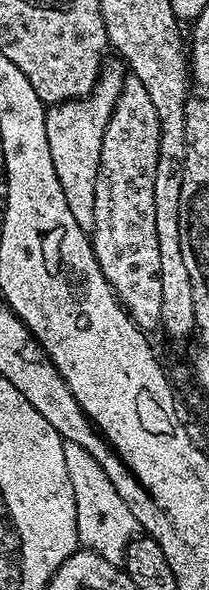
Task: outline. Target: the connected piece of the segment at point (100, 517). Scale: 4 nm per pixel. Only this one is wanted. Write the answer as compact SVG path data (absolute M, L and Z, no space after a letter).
M76 441L64 442L64 462L68 469L68 481L72 481L72 497L76 497L76 529L79 544L85 550L95 551L104 561L121 564L126 557L126 547L139 534L140 528L132 509L124 505L120 493L108 481L108 473L91 457L88 449L76 445Z

